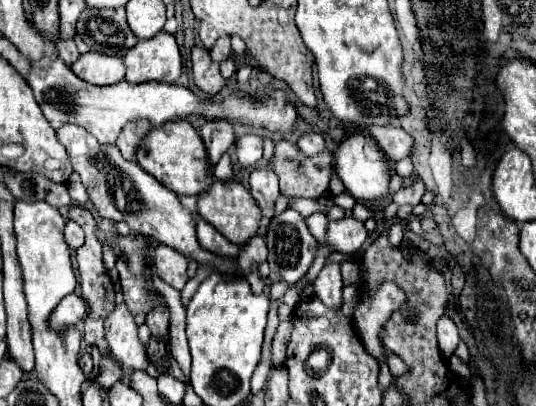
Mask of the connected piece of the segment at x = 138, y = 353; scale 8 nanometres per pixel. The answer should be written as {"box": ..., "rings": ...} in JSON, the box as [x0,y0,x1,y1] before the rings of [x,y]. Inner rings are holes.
{"box":[106,304,164,378],"rings":[[[126,304],[116,306],[114,312],[106,318],[106,342],[110,346],[110,356],[120,364],[136,370],[148,371],[151,368],[151,376],[158,378],[164,370],[161,366],[146,362],[146,348],[138,340],[138,326],[128,312]]]}

